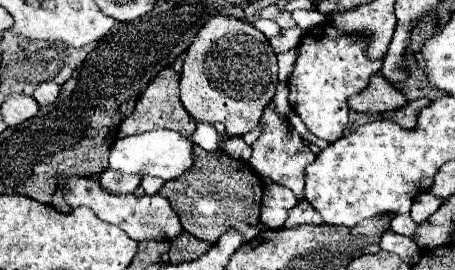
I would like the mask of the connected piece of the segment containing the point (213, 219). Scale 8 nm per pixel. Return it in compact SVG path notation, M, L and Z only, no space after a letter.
M199 146L193 150L193 166L183 176L169 180L161 186L159 194L169 200L171 208L181 216L185 232L199 240L215 242L225 230L235 228L247 240L253 240L259 230L259 210L263 196L263 182L255 176L247 162L235 160L225 152L207 152Z

